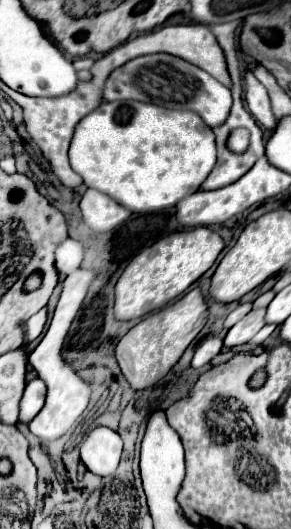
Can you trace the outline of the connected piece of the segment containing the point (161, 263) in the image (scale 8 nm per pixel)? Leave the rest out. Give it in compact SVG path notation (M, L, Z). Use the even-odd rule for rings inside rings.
M210 228L174 232L162 238L152 248L146 248L126 266L126 270L116 282L116 306L114 306L116 318L134 320L146 316L148 312L164 308L216 262L222 248L224 248L224 240Z

